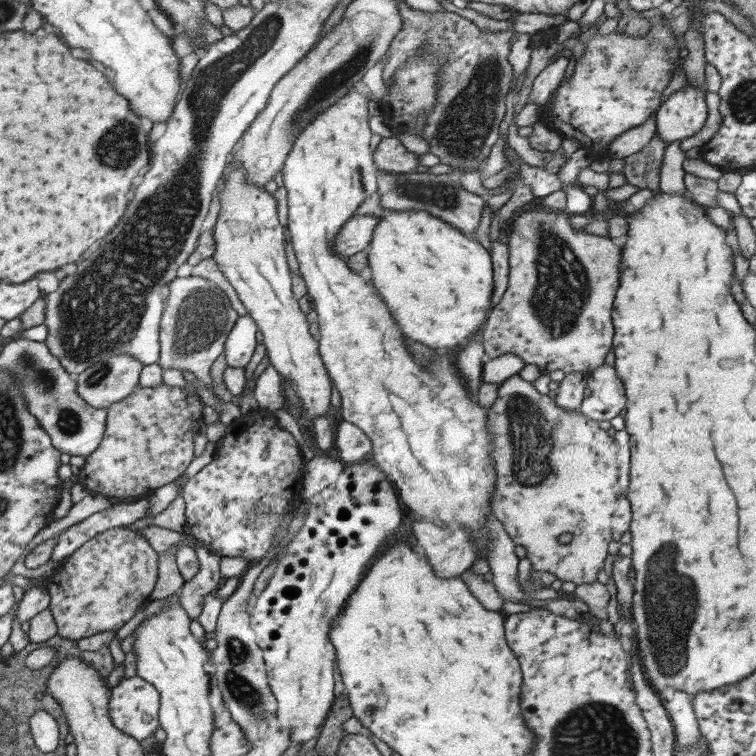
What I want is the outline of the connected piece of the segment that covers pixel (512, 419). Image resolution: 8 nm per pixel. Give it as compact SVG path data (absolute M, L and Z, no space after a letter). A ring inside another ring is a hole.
M519 375L511 376L510 379L506 379L499 384L497 399L487 410L487 425L493 440L493 447L489 456L491 456L493 469L496 473L495 487L489 500L491 512L502 522L515 546L524 546L526 548L526 558L531 562L533 568L541 573L552 572L560 583L563 581L570 581L576 584L596 582L598 572L602 570L604 560L606 560L606 556L609 554L608 544L612 542L613 526L610 526L610 524L613 524L612 514L614 514L614 508L618 506L618 492L621 490L621 488L618 488L619 462L617 461L617 452L619 446L614 441L613 432L600 428L598 424L599 421L588 418L579 409L570 411L560 408L556 403L552 402L548 395L539 393L533 383L526 382ZM564 532L570 532L573 536L572 540L567 544L561 544L558 541L558 536L564 534Z

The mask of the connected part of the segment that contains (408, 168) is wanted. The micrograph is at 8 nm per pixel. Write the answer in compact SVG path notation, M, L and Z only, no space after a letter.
M397 136L383 138L373 152L373 161L377 170L402 174L411 172L418 164L418 155L409 152Z

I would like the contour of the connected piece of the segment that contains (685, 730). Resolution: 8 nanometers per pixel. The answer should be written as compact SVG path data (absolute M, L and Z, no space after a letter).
M674 690L670 700L664 701L663 706L673 722L677 745L694 747L701 737L701 732L693 710L692 696Z

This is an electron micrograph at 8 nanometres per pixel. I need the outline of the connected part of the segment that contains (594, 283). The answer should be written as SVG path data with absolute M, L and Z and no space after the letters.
M541 209L518 212L509 220L510 232L506 233L509 281L502 300L491 310L482 331L487 358L510 353L519 356L525 364L535 364L543 372L580 372L585 377L605 363L606 354L613 349L612 300L619 285L622 248L603 234L594 236L584 230L574 230L571 217L566 212Z

